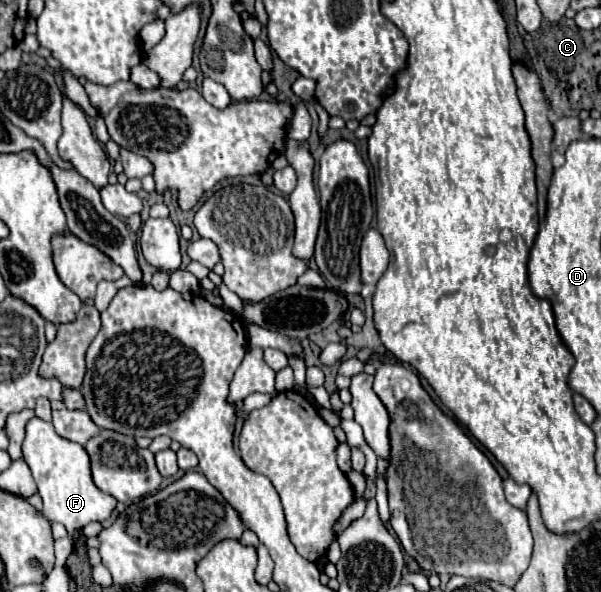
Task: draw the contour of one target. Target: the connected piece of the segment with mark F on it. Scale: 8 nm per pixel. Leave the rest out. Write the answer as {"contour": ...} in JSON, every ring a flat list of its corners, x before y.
{"contour":[[31,418,25,426,27,436,23,442,23,460,33,472,33,478,39,488,39,496,43,498,43,514,47,520,61,522,69,536,73,536,75,530,89,522,103,522,111,516,117,500,105,492,101,492,93,480,89,470,87,452,81,444,75,444,67,438,61,438,51,422,45,422,41,418]]}

